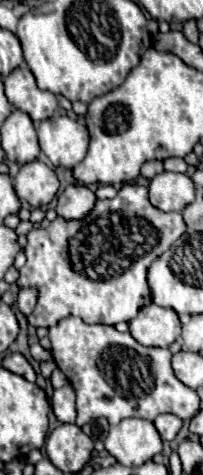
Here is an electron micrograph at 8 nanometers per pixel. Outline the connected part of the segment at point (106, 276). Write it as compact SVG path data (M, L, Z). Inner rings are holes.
M124 184L118 190L118 196L112 200L98 200L94 210L82 220L64 220L56 218L48 224L48 228L34 228L28 232L26 264L20 268L18 286L34 286L38 288L38 304L34 312L28 316L32 326L54 326L66 316L78 316L86 324L118 324L130 322L140 308L150 304L150 288L146 282L146 272L150 264L162 256L182 234L186 232L186 224L182 214L178 212L162 212L154 208L148 200L148 188L140 184ZM72 240L86 240L86 256L82 256L82 248L74 248L72 262Z

